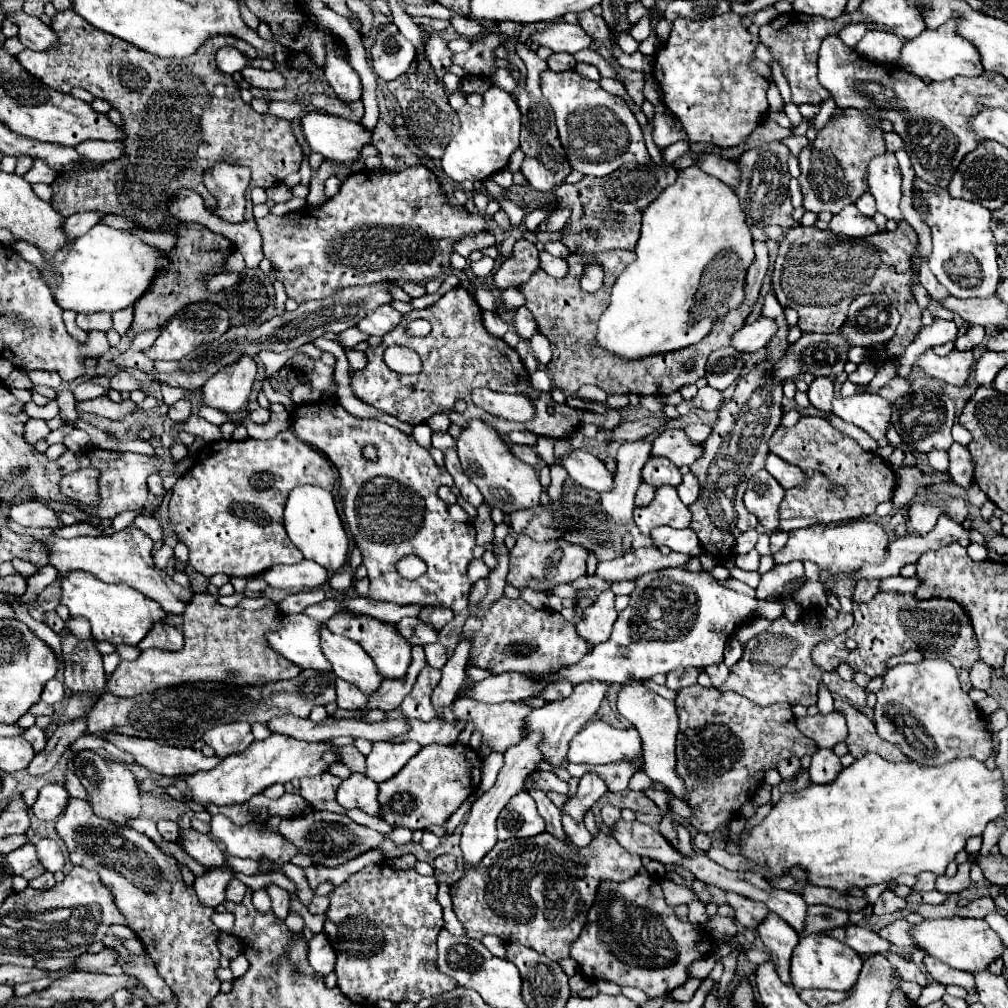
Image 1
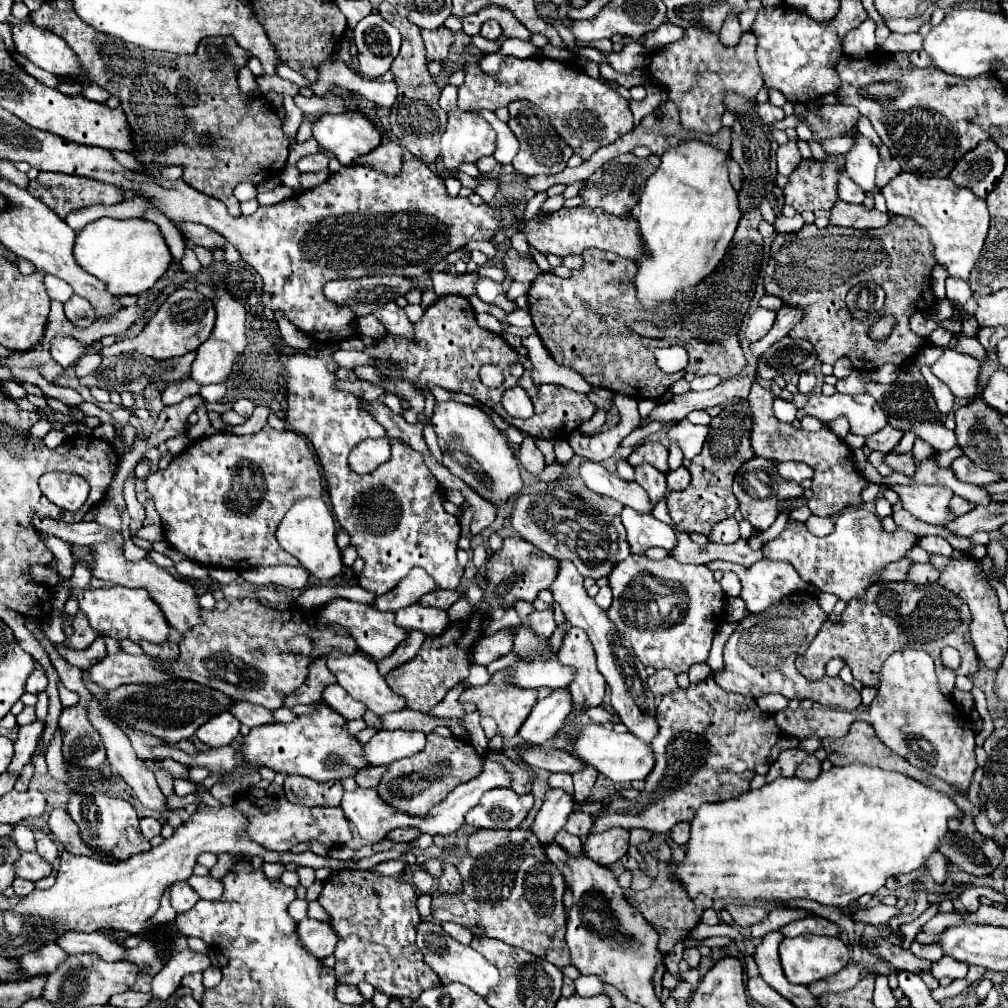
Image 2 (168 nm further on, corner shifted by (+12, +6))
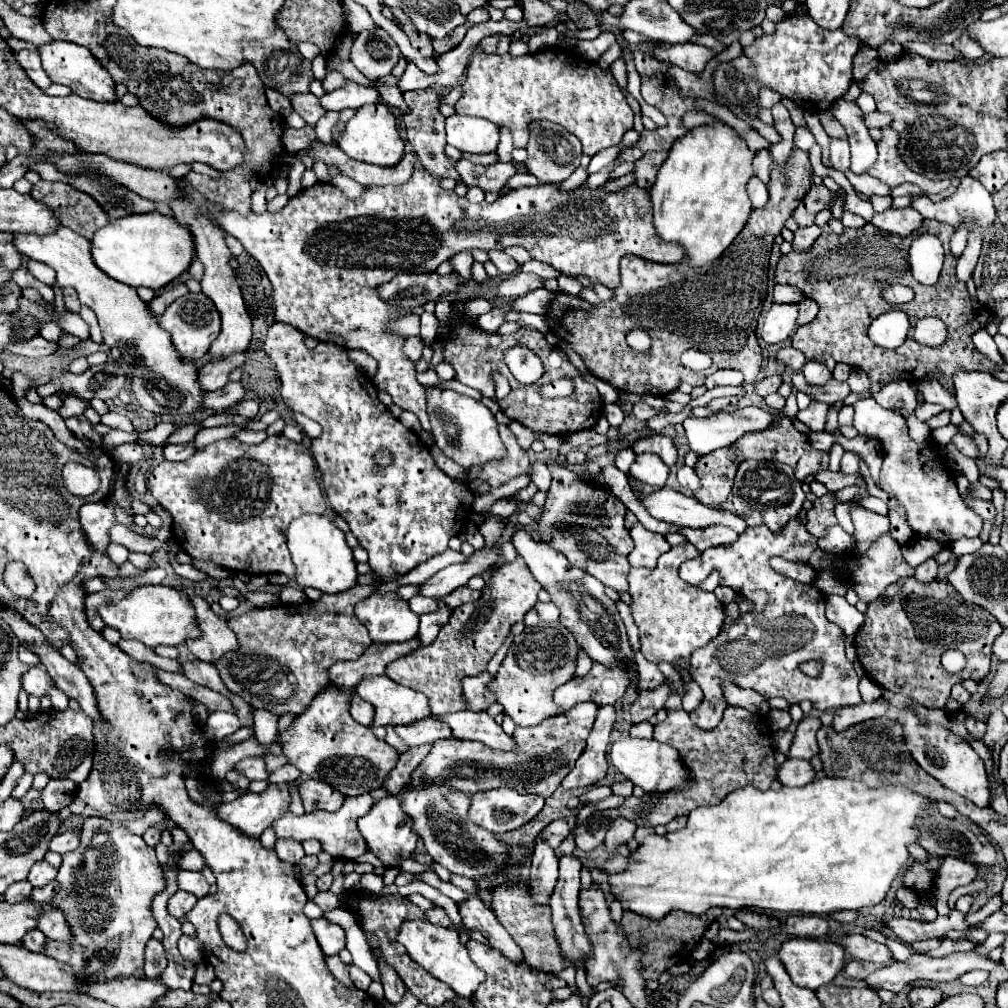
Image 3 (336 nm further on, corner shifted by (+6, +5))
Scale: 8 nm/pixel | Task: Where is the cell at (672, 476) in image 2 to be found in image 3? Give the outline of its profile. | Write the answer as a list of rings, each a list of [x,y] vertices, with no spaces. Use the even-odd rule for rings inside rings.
[[[681,466],[681,468],[677,470],[677,480],[679,480],[679,484],[681,484],[681,486],[691,488],[693,492],[697,492],[697,490],[701,488],[699,476],[697,476],[697,474],[695,474],[695,470],[693,470],[693,468],[689,468],[689,466]]]

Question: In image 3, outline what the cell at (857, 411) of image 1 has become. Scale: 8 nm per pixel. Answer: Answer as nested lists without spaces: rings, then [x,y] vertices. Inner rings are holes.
[[[873,398],[855,402],[853,426],[859,434],[875,438],[883,448],[883,466],[879,474],[879,488],[895,498],[907,516],[907,524],[913,534],[935,540],[939,546],[949,548],[959,538],[975,538],[981,532],[983,520],[959,498],[953,474],[945,466],[945,458],[935,450],[935,456],[927,456],[927,444],[917,444],[907,434],[905,418],[899,412],[881,408]]]

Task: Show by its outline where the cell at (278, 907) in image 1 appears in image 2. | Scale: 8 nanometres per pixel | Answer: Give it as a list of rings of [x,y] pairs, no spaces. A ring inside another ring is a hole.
[[[265,863],[263,865],[263,873],[271,879],[271,881],[279,881],[281,873],[285,871],[285,865],[283,863]]]

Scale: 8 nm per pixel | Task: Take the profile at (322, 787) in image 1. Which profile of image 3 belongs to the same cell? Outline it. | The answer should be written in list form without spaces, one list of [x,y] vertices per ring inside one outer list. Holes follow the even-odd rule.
[[[305,780],[299,784],[299,794],[303,800],[305,812],[315,812],[315,810],[329,810],[335,812],[343,804],[343,794],[327,786],[325,782],[319,780]]]

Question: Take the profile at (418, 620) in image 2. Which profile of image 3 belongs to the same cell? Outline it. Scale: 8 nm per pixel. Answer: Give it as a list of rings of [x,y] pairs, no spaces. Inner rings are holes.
[[[415,596],[409,600],[409,606],[415,614],[427,614],[437,611],[437,602],[425,596]]]

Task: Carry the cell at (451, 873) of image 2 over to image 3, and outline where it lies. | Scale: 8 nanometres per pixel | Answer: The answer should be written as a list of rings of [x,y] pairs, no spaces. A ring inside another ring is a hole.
[[[469,894],[469,900],[459,904],[459,914],[469,930],[479,930],[493,948],[501,950],[501,954],[509,958],[509,962],[523,964],[523,952],[519,944],[507,934],[507,930],[497,922],[495,914],[477,896]]]

